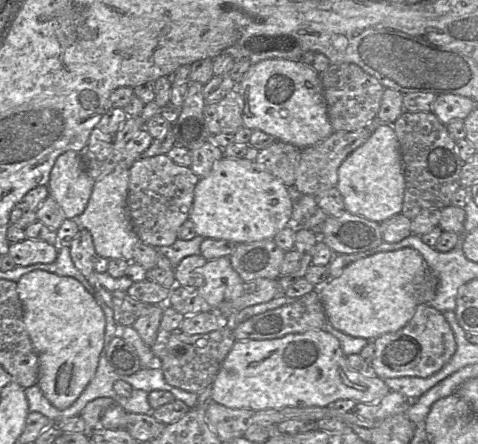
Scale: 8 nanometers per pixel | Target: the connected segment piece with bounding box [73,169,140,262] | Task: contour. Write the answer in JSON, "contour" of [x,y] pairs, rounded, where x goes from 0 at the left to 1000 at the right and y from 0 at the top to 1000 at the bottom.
{"contour":[[[245,381],[197,412],[178,475],[155,491],[167,514],[182,516],[192,532],[201,572],[224,583],[276,588],[278,561],[291,534],[282,525],[266,473],[270,381]]]}

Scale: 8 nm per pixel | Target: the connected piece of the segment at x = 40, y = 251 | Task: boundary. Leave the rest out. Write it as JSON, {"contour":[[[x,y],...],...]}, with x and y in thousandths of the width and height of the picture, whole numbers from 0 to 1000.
{"contour":[[[50,538],[21,547],[17,574],[36,599],[61,599],[113,590],[121,577],[121,563],[113,552],[90,541]]]}

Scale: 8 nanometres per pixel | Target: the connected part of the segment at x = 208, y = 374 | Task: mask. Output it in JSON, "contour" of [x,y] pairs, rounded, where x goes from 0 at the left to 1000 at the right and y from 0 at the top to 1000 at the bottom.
{"contour":[[[477,736],[427,750],[391,755],[377,745],[349,761],[347,795],[337,809],[337,831],[345,858],[374,876],[416,885],[444,867],[467,813],[492,775],[485,743]]]}

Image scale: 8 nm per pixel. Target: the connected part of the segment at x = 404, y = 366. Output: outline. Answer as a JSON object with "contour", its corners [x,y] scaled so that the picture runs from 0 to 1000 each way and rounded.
{"contour":[[[879,682],[860,721],[828,748],[780,766],[782,800],[774,836],[799,851],[879,849],[914,840],[954,791],[950,750],[927,705],[891,682]]]}

